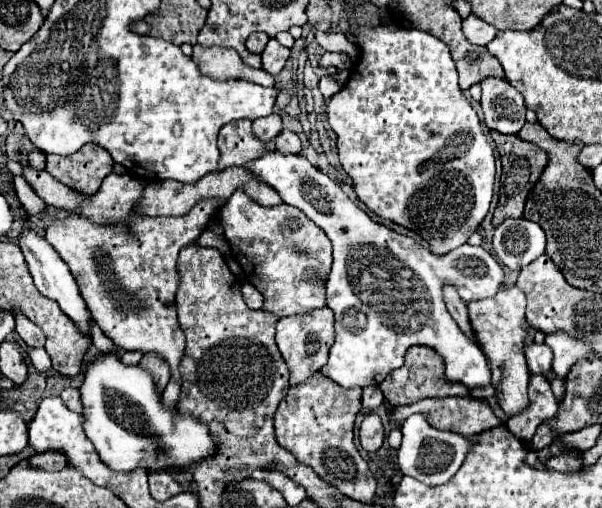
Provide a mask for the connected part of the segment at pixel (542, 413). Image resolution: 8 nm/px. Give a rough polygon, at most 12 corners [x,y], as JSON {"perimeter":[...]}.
{"perimeter":[[530,376],[528,406],[506,428],[528,442],[554,420],[558,400],[544,376]]}

